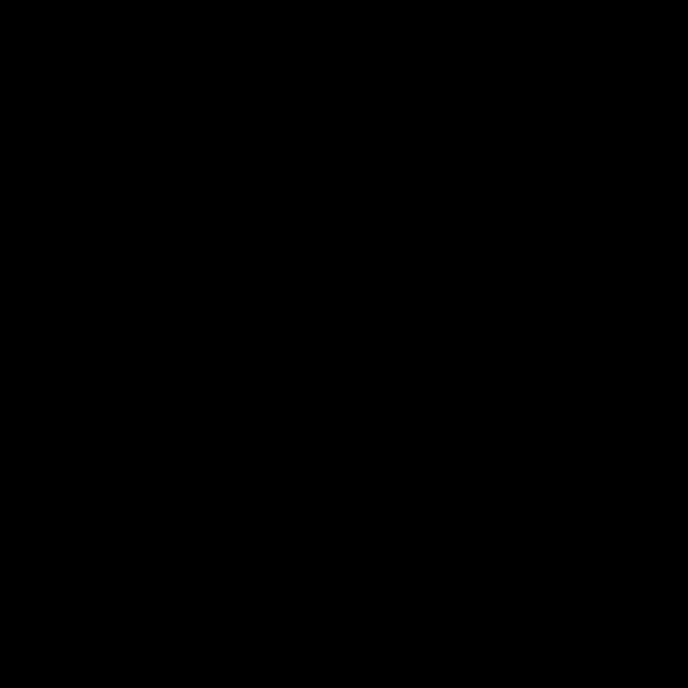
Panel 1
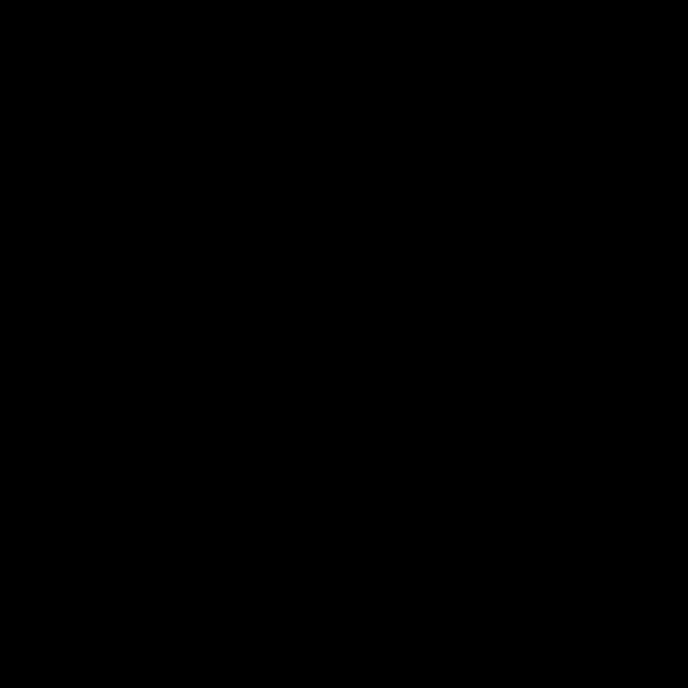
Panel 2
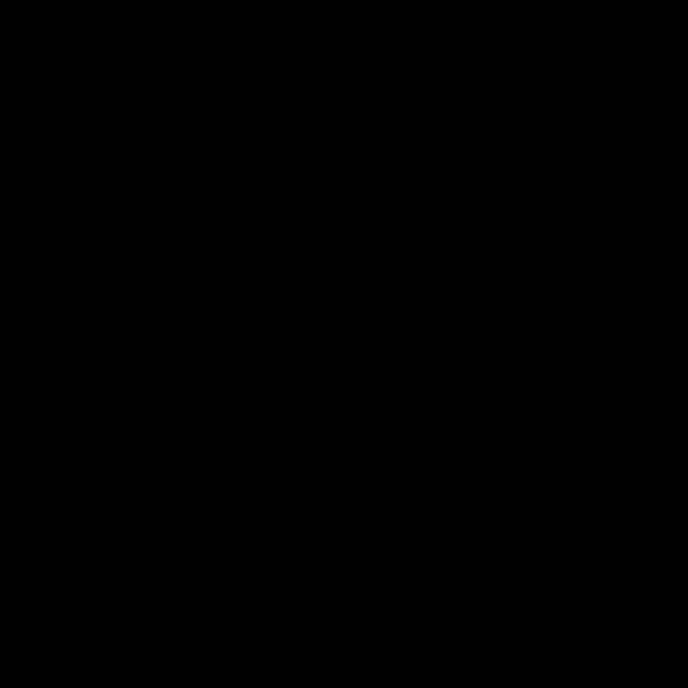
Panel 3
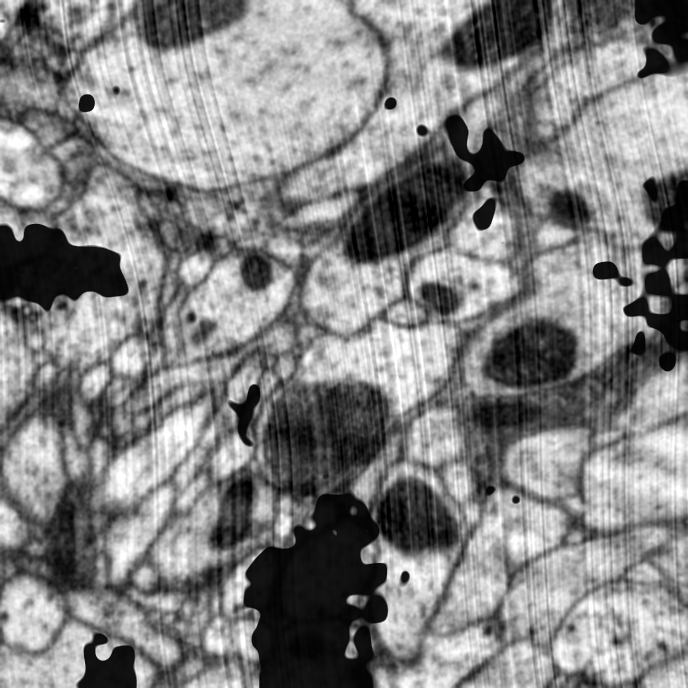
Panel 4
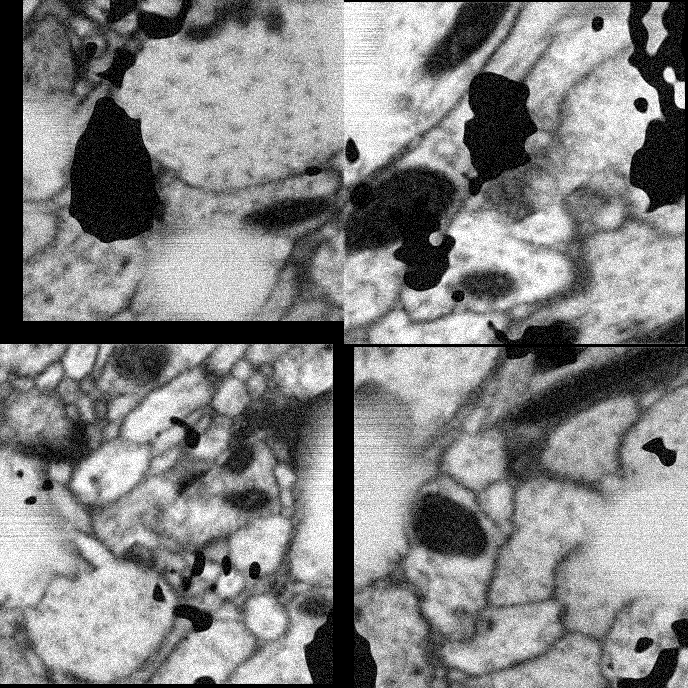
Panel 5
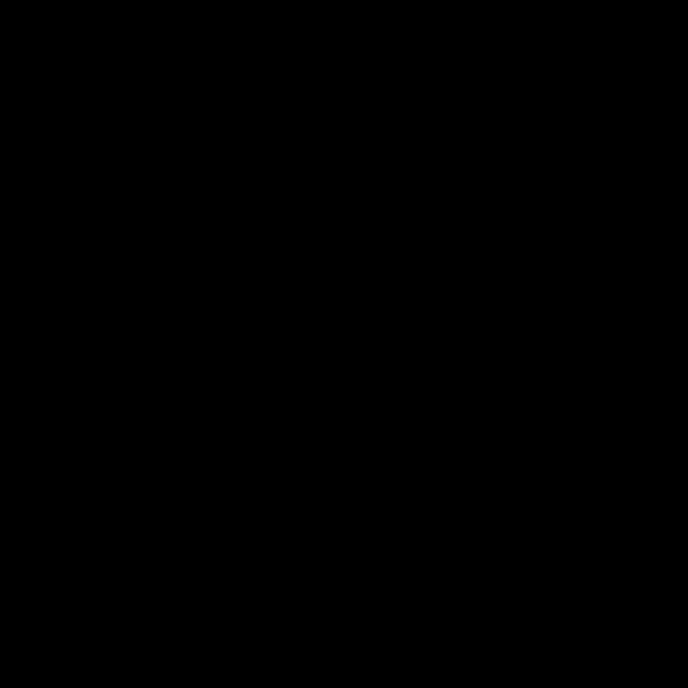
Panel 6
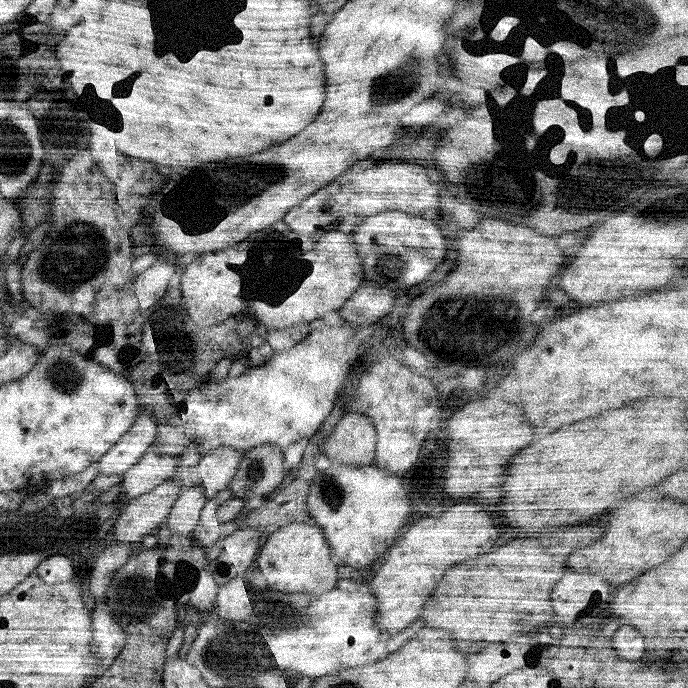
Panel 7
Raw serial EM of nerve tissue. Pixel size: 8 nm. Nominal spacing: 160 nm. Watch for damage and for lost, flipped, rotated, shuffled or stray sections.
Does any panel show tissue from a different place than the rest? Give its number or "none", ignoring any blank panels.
none

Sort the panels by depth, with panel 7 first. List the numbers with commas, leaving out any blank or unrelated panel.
7, 4, 5

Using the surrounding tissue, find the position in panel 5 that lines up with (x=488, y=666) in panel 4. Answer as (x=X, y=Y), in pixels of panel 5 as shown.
(x=521, y=649)

